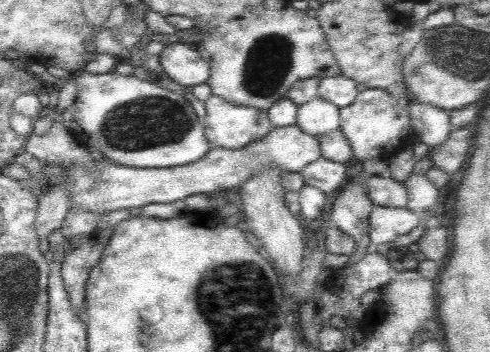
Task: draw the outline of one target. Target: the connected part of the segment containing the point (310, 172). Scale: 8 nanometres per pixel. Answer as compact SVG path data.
M323 157L305 165L300 173L307 186L314 186L326 195L335 192L341 184L345 184L345 176L347 176L343 164Z

